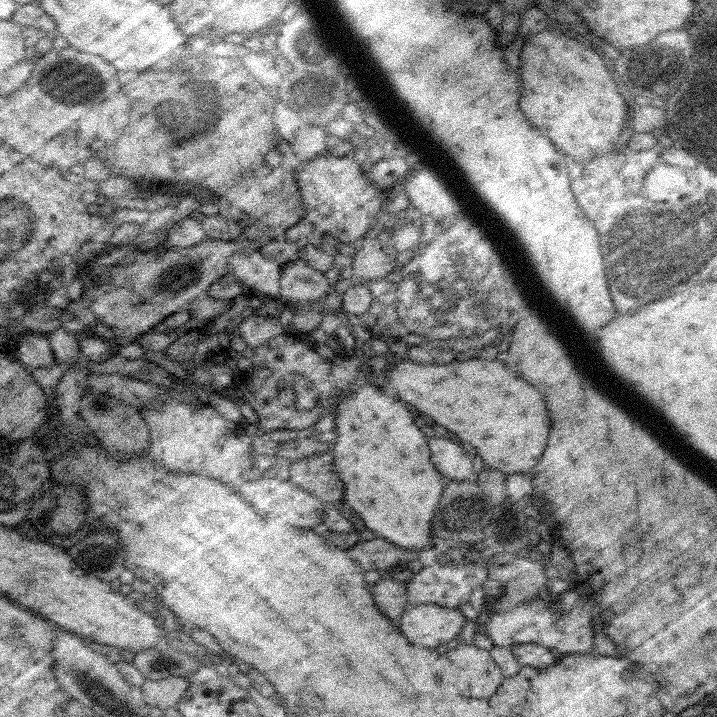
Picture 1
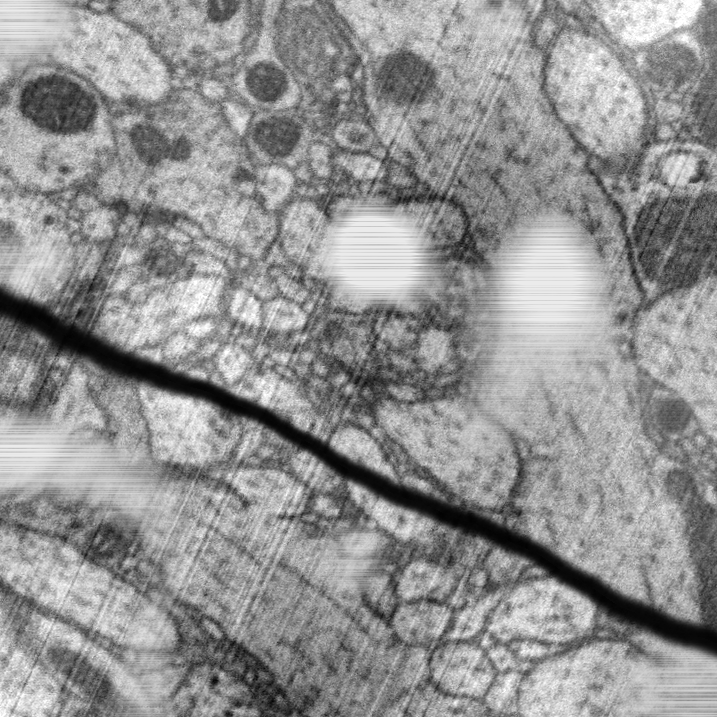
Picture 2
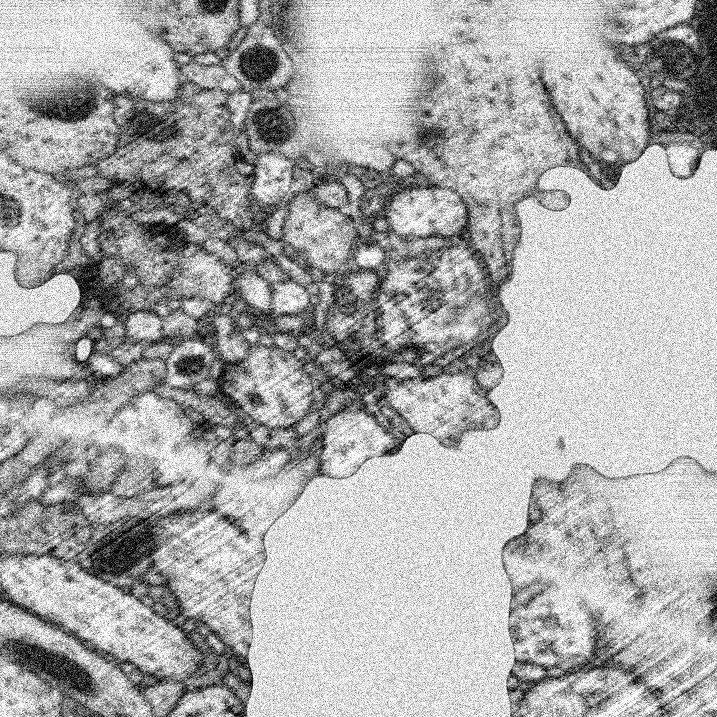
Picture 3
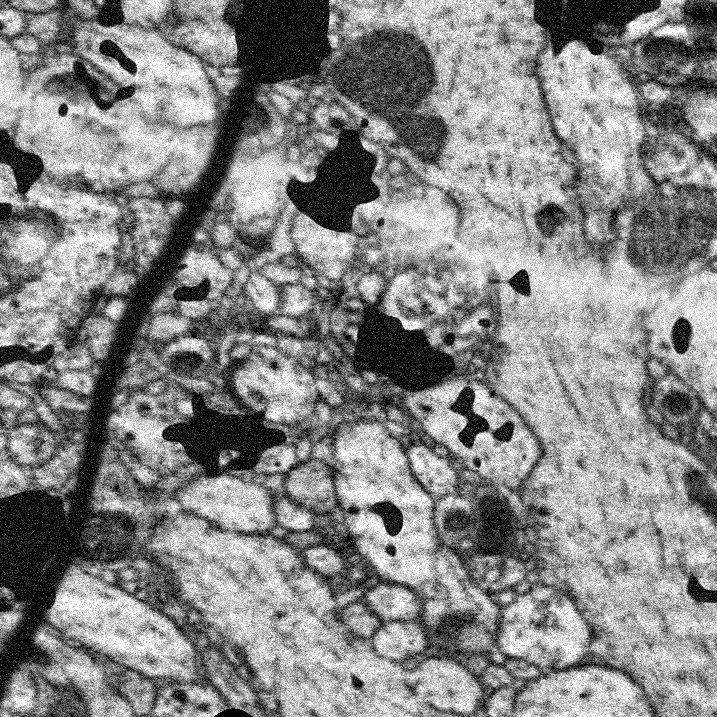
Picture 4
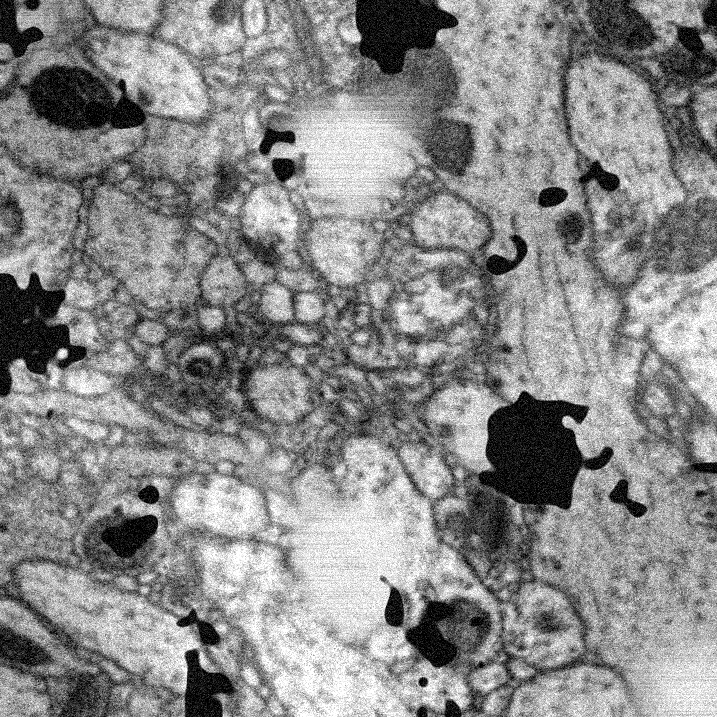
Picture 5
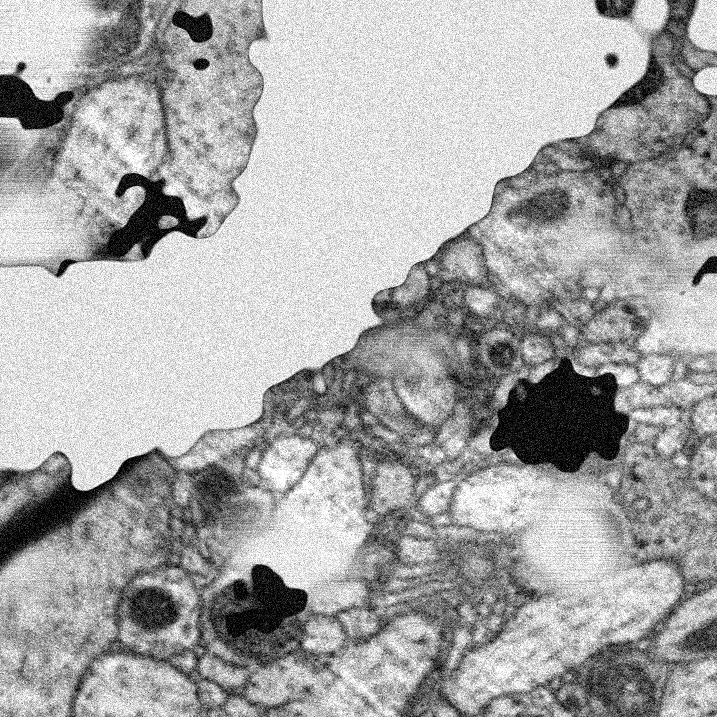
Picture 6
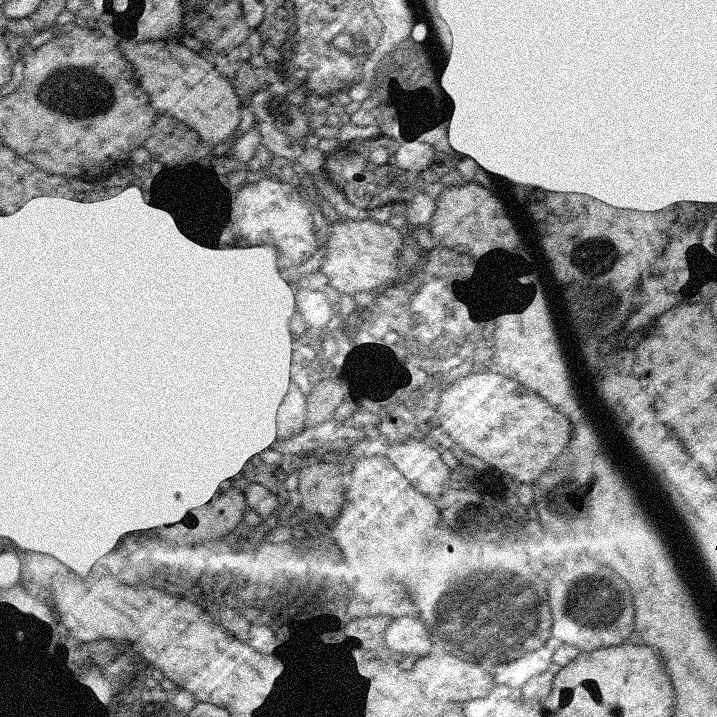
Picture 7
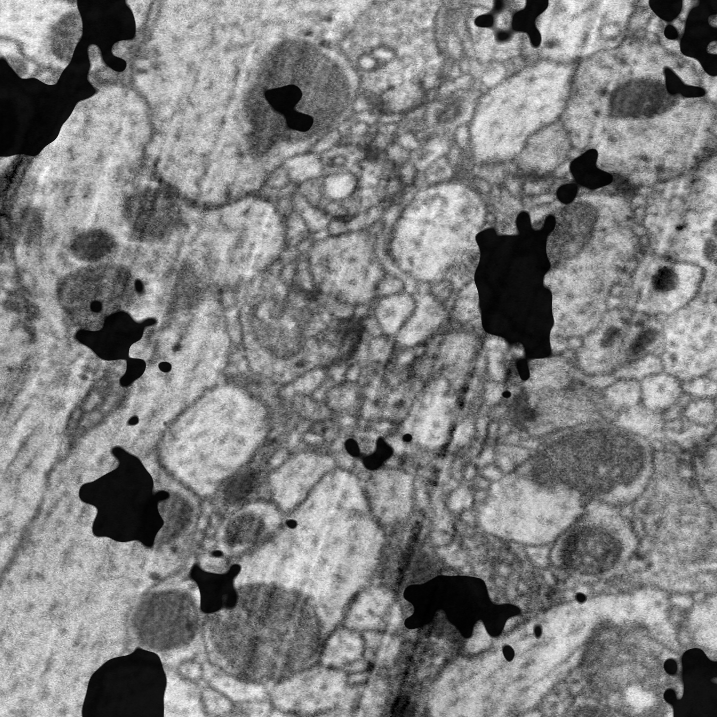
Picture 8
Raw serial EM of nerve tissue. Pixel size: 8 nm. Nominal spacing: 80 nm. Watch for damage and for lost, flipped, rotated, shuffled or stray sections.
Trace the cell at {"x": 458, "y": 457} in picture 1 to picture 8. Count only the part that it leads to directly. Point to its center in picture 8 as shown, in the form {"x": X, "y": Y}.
{"x": 289, "y": 485}

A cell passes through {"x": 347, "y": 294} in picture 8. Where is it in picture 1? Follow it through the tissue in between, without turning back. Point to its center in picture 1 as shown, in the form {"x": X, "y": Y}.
{"x": 336, "y": 197}

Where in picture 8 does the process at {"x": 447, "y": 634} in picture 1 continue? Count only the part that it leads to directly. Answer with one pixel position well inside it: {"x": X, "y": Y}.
{"x": 344, "y": 646}

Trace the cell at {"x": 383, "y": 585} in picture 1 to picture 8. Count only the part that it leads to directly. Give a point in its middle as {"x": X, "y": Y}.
{"x": 381, "y": 650}

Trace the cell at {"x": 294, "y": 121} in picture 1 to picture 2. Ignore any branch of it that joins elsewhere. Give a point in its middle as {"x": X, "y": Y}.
{"x": 276, "y": 184}

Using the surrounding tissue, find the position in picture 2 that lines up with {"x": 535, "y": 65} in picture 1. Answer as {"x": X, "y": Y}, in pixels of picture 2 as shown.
{"x": 554, "y": 52}

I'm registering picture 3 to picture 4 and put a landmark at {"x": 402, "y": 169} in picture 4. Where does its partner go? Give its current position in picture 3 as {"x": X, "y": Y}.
{"x": 416, "y": 173}

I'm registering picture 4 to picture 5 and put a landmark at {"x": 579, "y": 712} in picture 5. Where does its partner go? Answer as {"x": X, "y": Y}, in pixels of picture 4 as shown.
{"x": 584, "y": 713}

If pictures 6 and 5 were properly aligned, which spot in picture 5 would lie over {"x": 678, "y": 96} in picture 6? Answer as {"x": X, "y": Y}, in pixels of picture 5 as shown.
{"x": 18, "y": 116}

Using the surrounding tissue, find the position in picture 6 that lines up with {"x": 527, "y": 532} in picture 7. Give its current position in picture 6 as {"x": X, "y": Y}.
{"x": 187, "y": 527}

